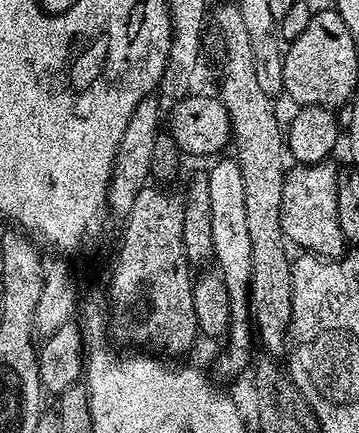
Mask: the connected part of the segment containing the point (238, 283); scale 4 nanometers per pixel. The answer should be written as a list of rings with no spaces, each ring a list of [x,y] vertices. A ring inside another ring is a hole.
[[[228,158],[228,160],[216,159],[211,169],[205,172],[207,181],[209,182],[209,218],[213,222],[213,257],[214,263],[217,265],[218,271],[223,278],[225,290],[229,292],[231,299],[231,324],[227,328],[223,353],[215,360],[215,368],[223,376],[235,376],[238,372],[248,371],[249,365],[252,363],[251,356],[251,340],[253,344],[253,324],[249,319],[249,289],[251,286],[251,247],[249,246],[249,225],[245,223],[245,182],[241,179],[241,166],[238,160]]]

